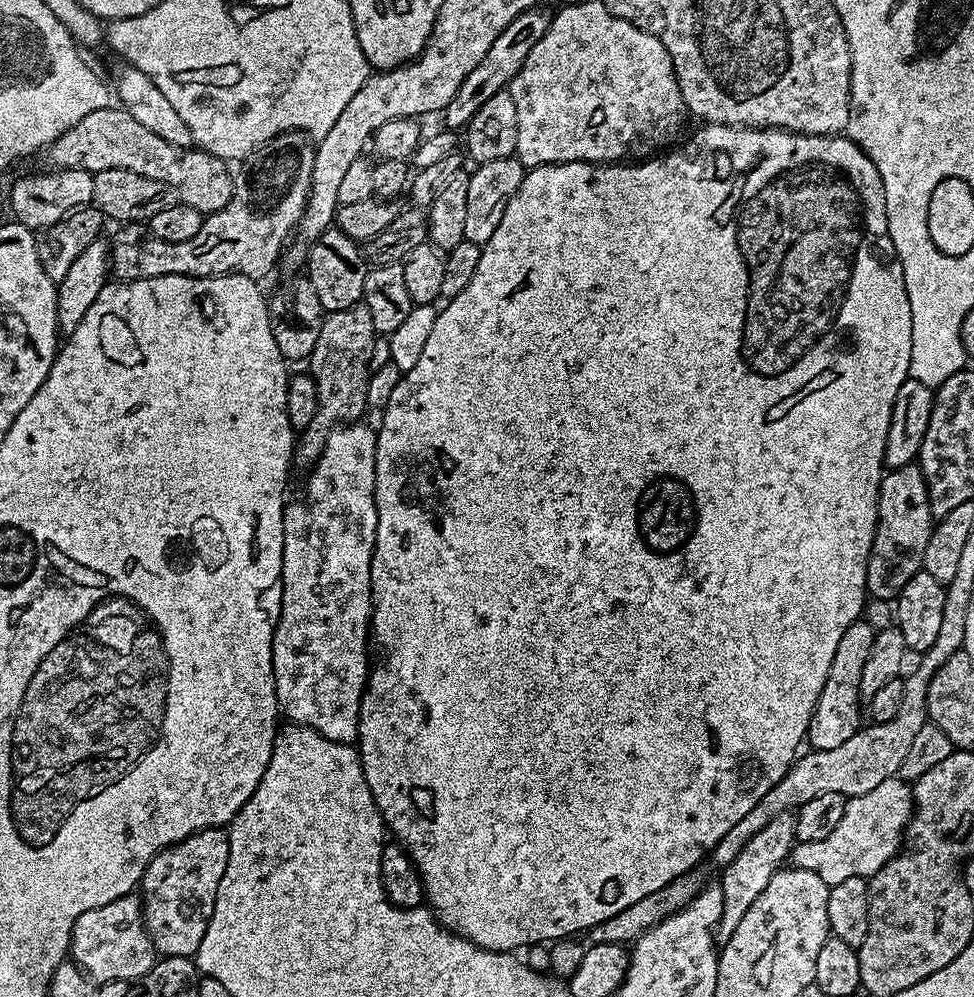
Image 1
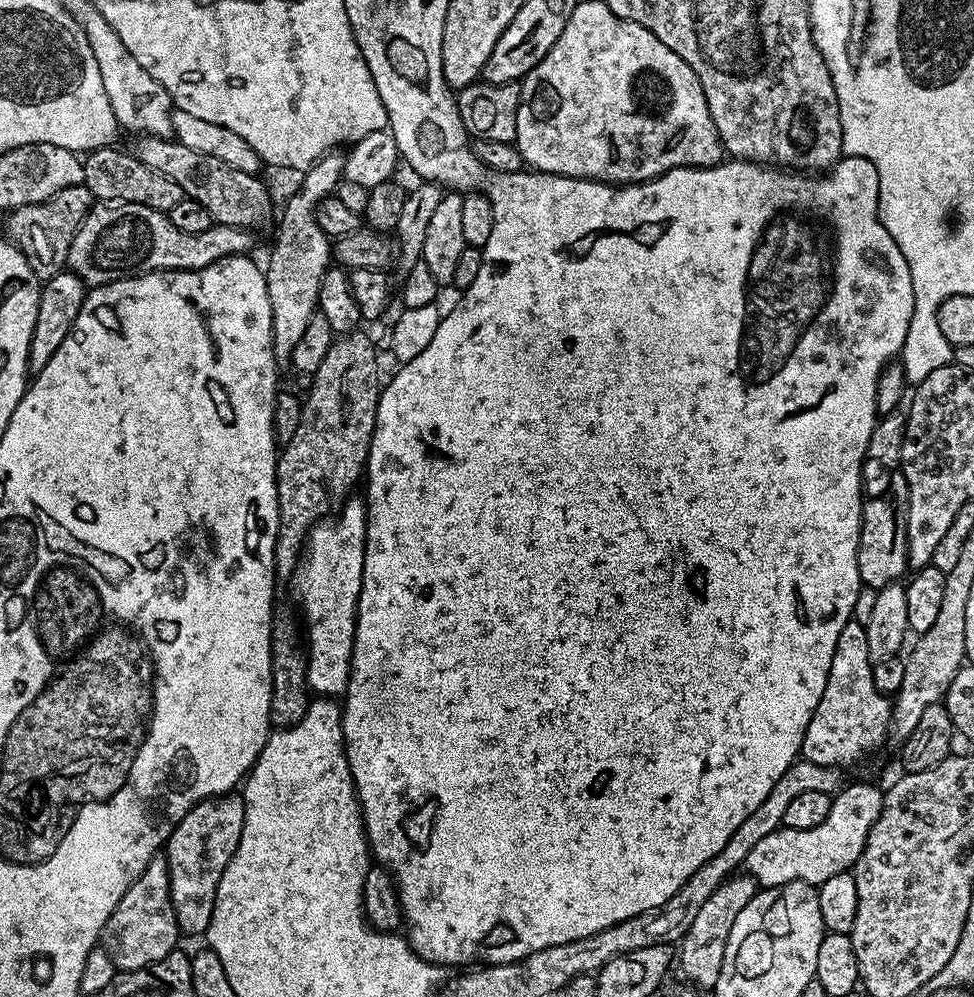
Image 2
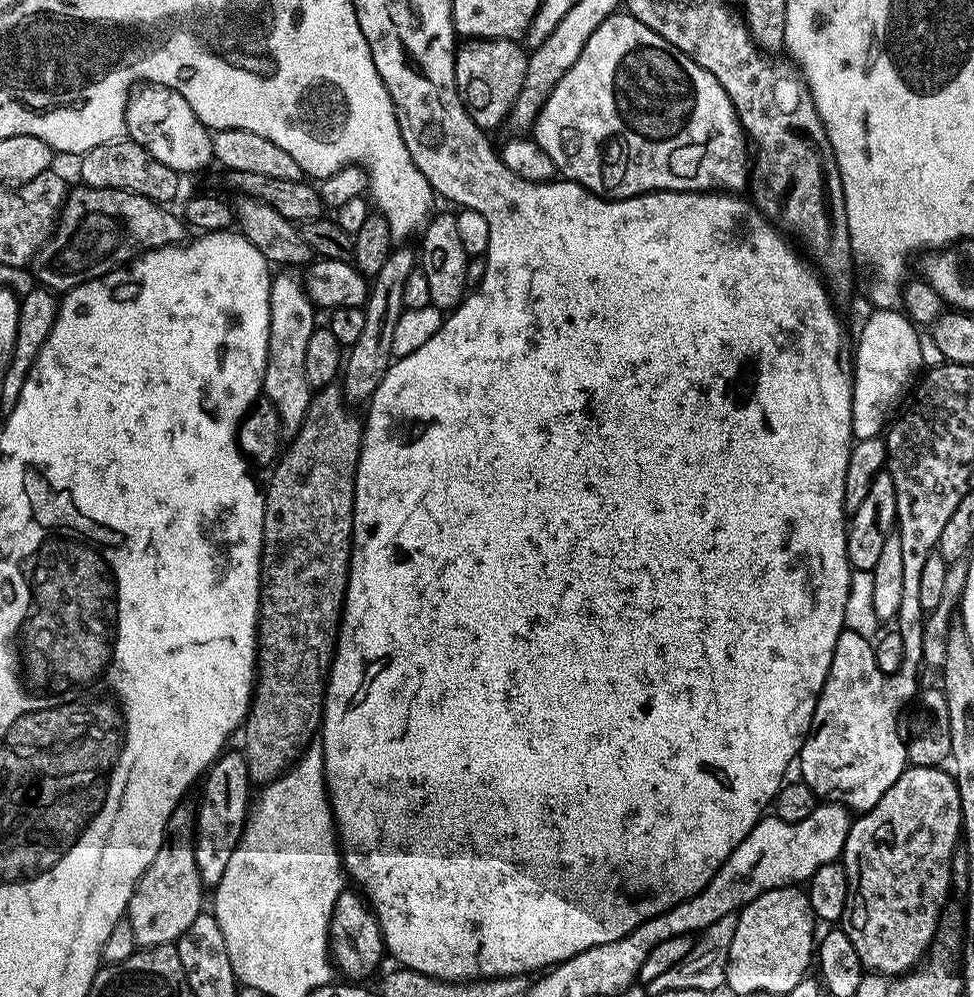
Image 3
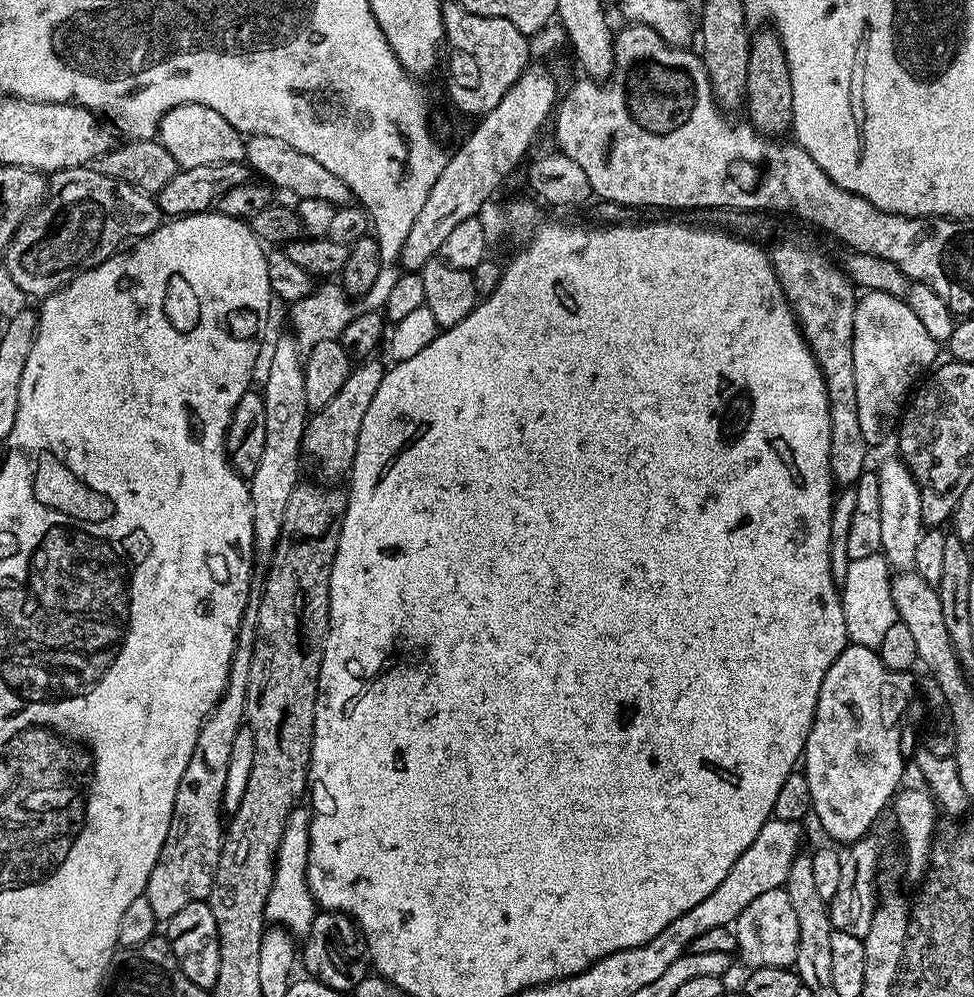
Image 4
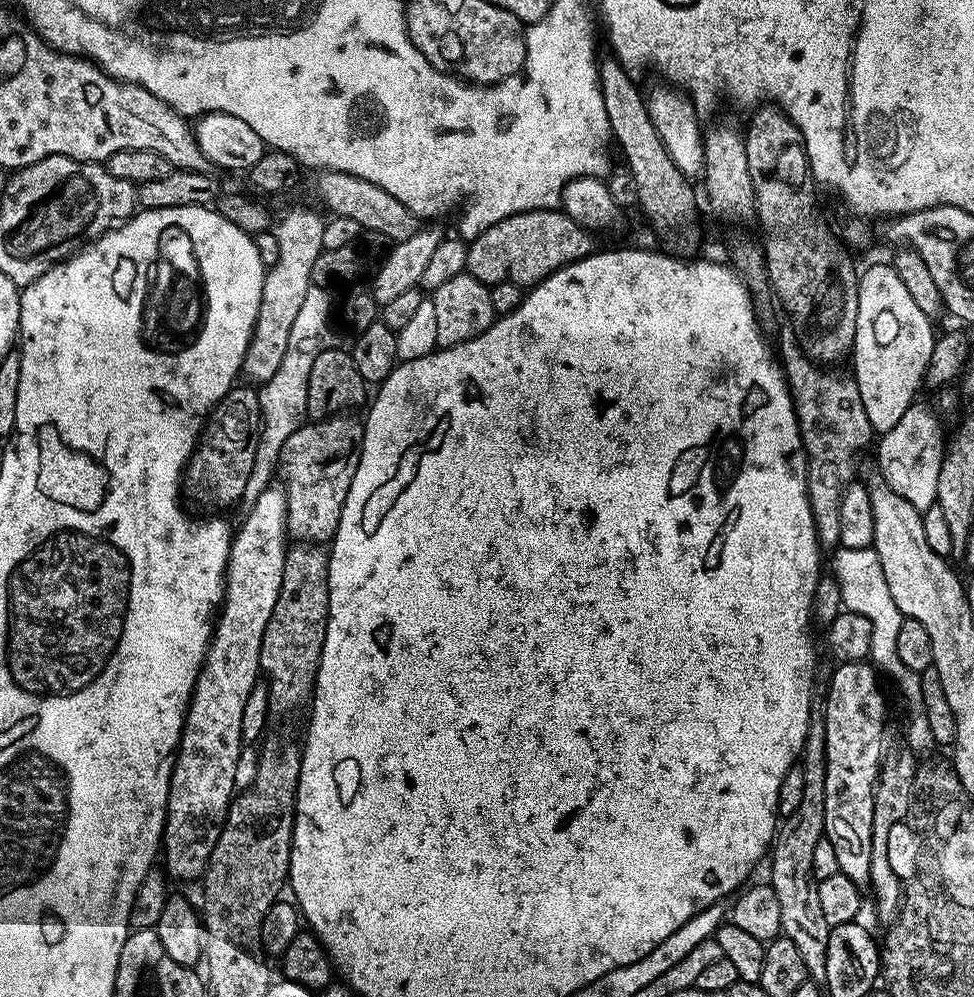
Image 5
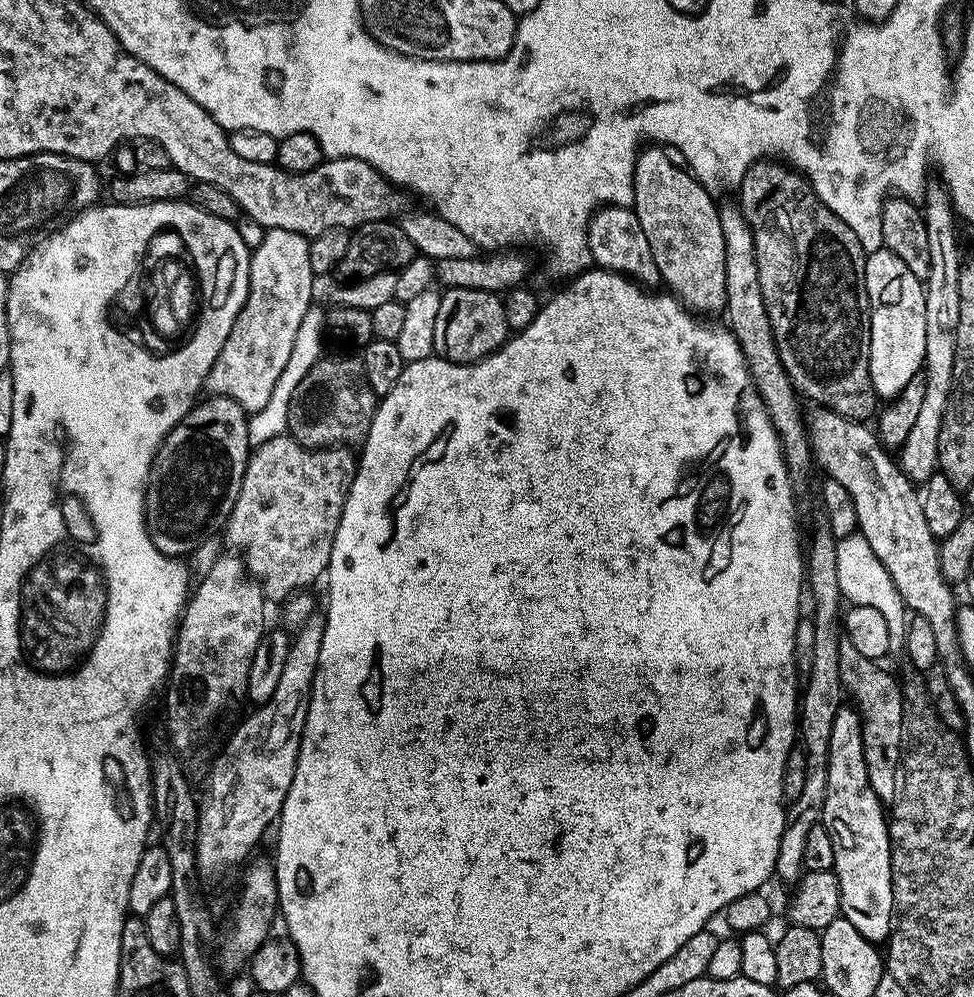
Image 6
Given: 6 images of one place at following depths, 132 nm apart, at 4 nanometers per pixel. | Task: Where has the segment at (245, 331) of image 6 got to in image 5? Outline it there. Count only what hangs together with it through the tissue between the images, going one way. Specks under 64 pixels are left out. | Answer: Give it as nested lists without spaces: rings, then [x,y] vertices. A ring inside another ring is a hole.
[[[292,208],[281,220],[279,217],[278,223],[275,225],[274,231],[278,238],[278,262],[274,262],[274,266],[267,269],[264,273],[262,302],[258,306],[258,318],[252,331],[250,346],[246,350],[246,358],[244,359],[244,367],[242,369],[245,377],[248,375],[250,379],[256,380],[252,382],[263,382],[274,378],[274,374],[278,374],[281,371],[282,358],[290,355],[288,339],[292,333],[294,318],[300,316],[298,309],[306,302],[308,289],[313,287],[312,271],[314,270],[314,262],[318,258],[318,254],[324,251],[322,246],[324,222],[325,217],[323,215],[319,216],[312,208]]]

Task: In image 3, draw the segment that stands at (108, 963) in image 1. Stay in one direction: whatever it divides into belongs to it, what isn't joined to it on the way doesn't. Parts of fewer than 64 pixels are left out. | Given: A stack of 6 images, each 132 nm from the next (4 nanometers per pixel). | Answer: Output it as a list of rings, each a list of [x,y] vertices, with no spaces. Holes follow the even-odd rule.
[[[181,806],[174,810],[174,814],[170,814],[170,822],[164,831],[162,846],[158,854],[154,854],[154,862],[150,862],[146,874],[138,878],[138,886],[134,886],[134,894],[128,903],[126,918],[130,922],[130,930],[134,930],[134,938],[140,948],[157,948],[163,944],[175,944],[177,938],[186,934],[190,922],[194,922],[194,918],[201,916],[203,908],[200,907],[204,904],[206,886],[200,877],[198,858],[194,858],[195,849],[196,813],[191,807],[188,809],[187,806]]]

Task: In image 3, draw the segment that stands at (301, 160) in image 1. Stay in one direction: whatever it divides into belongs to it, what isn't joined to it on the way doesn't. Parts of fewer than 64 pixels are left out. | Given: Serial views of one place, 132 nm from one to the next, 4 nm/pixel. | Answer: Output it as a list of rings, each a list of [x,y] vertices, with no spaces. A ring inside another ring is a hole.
[[[76,186],[68,193],[68,201],[64,204],[64,209],[60,211],[57,219],[55,229],[52,237],[44,244],[36,254],[35,260],[32,261],[30,268],[31,271],[36,271],[36,276],[41,285],[45,288],[51,288],[57,293],[63,294],[70,288],[77,288],[79,284],[85,284],[88,280],[93,280],[99,276],[104,276],[108,272],[113,272],[115,268],[122,268],[131,260],[135,260],[137,256],[143,256],[146,252],[153,252],[156,248],[164,248],[167,244],[179,244],[185,239],[184,232],[186,233],[186,225],[179,215],[176,216],[165,205],[156,204],[150,198],[142,198],[133,192],[123,192],[122,190],[110,190],[109,188],[85,188],[83,186]]]

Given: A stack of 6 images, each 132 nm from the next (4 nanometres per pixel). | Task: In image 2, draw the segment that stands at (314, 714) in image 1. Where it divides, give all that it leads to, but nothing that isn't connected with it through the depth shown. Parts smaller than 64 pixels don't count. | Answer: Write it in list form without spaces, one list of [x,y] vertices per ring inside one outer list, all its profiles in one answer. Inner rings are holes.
[[[349,498],[344,501],[342,507],[331,518],[325,518],[312,527],[308,533],[308,539],[302,549],[302,555],[297,568],[292,576],[296,596],[302,606],[304,622],[308,626],[306,632],[306,655],[308,657],[308,687],[317,697],[340,698],[348,688],[348,675],[352,669],[352,647],[354,646],[354,630],[356,629],[356,611],[358,610],[358,598],[362,590],[362,574],[364,573],[364,551],[366,550],[366,526],[368,525],[368,509],[363,499]]]

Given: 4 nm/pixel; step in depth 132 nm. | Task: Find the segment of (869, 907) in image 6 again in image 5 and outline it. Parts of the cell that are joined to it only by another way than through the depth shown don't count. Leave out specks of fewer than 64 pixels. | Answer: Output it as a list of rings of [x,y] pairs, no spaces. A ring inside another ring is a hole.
[[[867,659],[846,660],[837,663],[832,672],[832,685],[828,688],[828,697],[824,700],[824,733],[826,742],[826,818],[824,834],[834,846],[834,855],[838,858],[840,872],[850,878],[857,886],[868,884],[870,878],[870,846],[872,845],[872,819],[874,818],[874,790],[876,776],[880,773],[884,744],[884,696],[880,693],[880,684],[876,681],[878,672]]]

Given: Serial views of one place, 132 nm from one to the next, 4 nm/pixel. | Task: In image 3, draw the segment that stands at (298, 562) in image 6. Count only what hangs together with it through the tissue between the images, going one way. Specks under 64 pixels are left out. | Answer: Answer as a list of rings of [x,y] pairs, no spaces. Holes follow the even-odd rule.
[[[408,246],[393,247],[390,258],[386,258],[382,270],[371,277],[368,289],[368,301],[365,302],[363,310],[366,314],[366,327],[362,329],[362,334],[358,342],[350,346],[349,354],[342,364],[342,387],[344,389],[345,400],[353,405],[363,405],[372,399],[372,395],[378,390],[382,378],[387,374],[388,367],[394,359],[392,347],[394,346],[394,325],[398,318],[402,318],[404,313],[404,303],[402,302],[402,290],[406,287],[406,278],[417,271],[418,256],[412,252]]]

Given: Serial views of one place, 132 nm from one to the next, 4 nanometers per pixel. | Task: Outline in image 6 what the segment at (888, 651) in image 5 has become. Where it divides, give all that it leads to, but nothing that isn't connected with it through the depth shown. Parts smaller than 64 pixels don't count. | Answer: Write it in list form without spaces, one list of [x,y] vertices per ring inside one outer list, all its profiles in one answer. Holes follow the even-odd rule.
[[[857,534],[836,541],[836,549],[838,550],[838,586],[841,597],[849,605],[874,606],[874,610],[879,610],[882,618],[886,618],[886,627],[890,630],[889,653],[899,653],[904,646],[906,609],[904,599],[898,594],[890,574],[886,574],[886,566],[878,562],[878,554],[874,554],[870,542],[866,542],[866,538],[862,535]]]

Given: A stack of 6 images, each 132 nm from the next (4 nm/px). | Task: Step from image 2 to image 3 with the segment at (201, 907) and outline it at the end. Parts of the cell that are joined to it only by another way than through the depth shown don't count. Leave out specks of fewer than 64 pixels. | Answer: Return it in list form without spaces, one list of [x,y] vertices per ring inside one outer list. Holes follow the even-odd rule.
[[[225,751],[208,769],[202,780],[204,790],[200,794],[200,806],[196,806],[194,810],[196,813],[194,858],[198,858],[198,870],[205,886],[214,886],[222,882],[222,873],[230,863],[230,854],[234,854],[244,833],[244,826],[248,823],[250,801],[254,796],[254,785],[248,778],[248,760],[243,751],[232,751]]]

